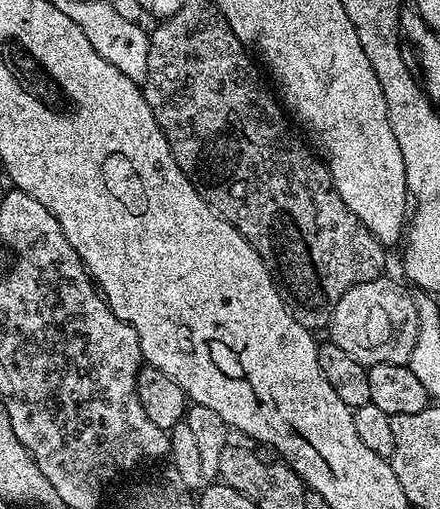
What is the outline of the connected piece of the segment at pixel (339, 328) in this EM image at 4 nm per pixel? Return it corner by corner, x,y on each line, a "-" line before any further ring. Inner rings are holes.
383,276
376,280
368,280
364,284
356,284
352,288
348,288
348,292
344,292
344,296
340,296
340,304
336,304
336,308
332,312
328,327
329,341
344,348
344,352
348,352
348,356
352,356
352,360
356,360
361,366
367,368
376,364
405,366
412,356
412,348
416,348
418,304
415,295
413,293
410,295
405,290
407,287
401,281
399,282
393,282
389,276

